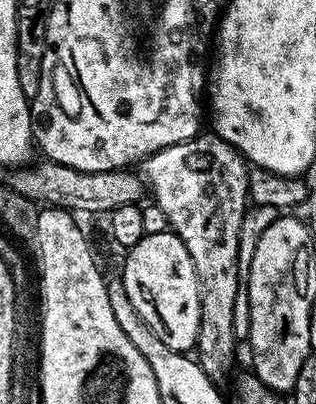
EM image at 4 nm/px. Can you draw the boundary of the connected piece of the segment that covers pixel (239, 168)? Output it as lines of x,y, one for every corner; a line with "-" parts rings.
201,132
189,142
179,142
162,148
158,152
149,154
142,163
142,177
150,194
156,197
153,198
155,206
164,214
172,233
180,237
182,244
186,244
186,252
190,252
190,260
194,260
194,272
198,272
202,320
198,324
198,340
194,347
194,354
200,367
214,380
220,380
223,374
231,375
232,365
236,362
238,341
234,332
234,306
236,299
242,295
239,234
246,207
250,202
249,169
249,163
244,155
239,154
216,132

